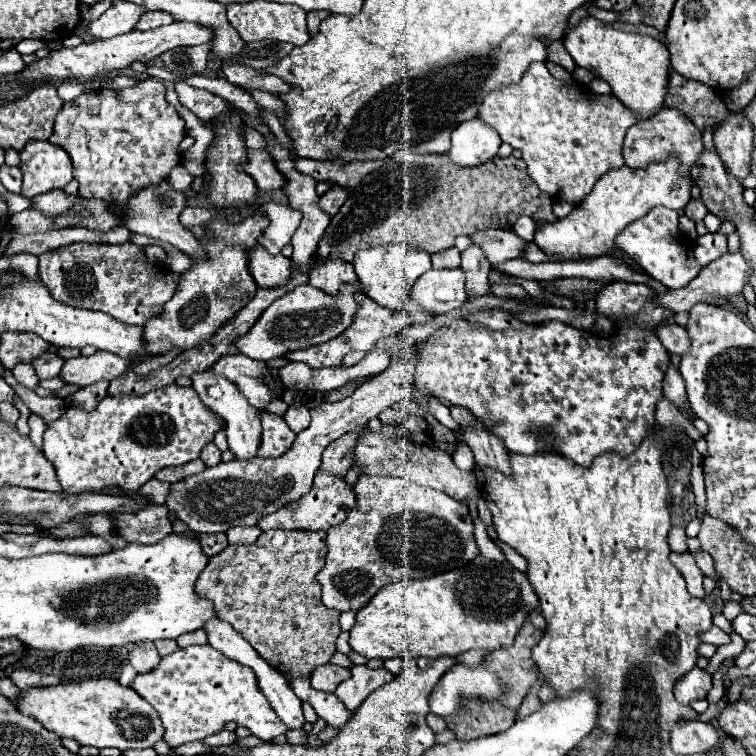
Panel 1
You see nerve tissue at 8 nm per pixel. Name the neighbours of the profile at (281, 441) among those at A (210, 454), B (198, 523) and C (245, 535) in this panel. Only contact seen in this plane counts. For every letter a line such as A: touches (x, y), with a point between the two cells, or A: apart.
A: apart
B: touches (282, 453)
C: apart

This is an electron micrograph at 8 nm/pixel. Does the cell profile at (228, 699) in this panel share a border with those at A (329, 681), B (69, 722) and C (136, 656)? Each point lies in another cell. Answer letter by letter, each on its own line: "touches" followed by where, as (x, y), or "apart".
A: apart
B: touches (153, 707)
C: touches (151, 670)

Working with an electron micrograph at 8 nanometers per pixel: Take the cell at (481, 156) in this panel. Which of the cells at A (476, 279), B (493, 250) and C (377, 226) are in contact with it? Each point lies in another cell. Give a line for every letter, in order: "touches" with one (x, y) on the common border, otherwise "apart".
A: apart
B: apart
C: touches (467, 166)

